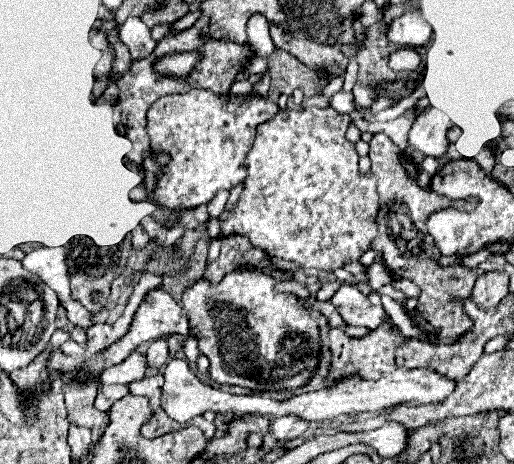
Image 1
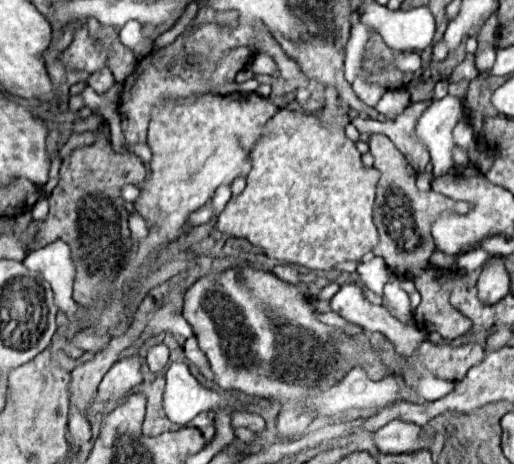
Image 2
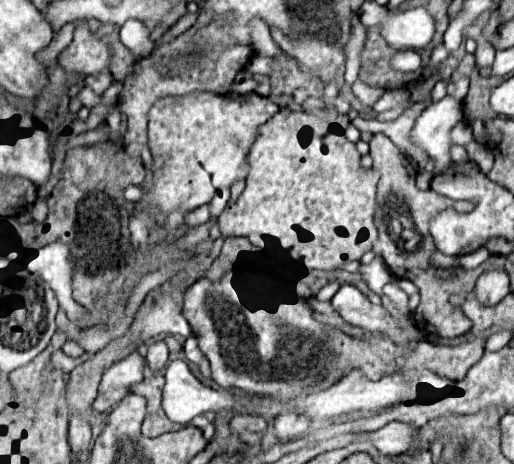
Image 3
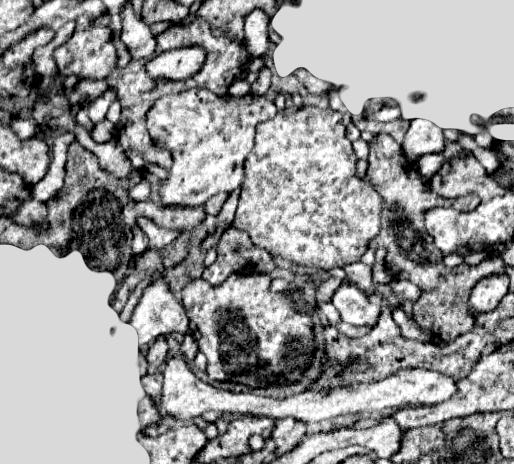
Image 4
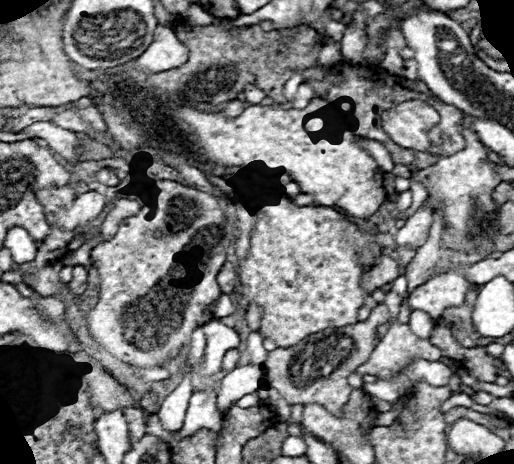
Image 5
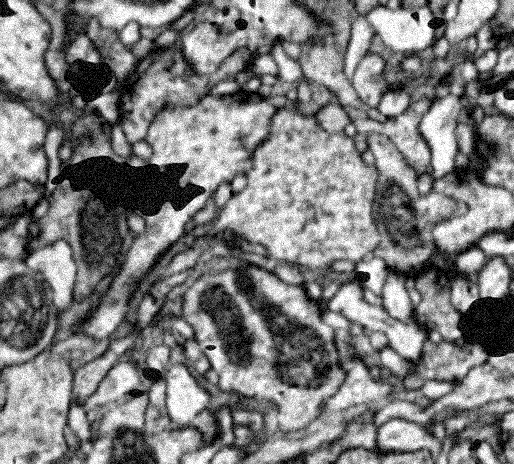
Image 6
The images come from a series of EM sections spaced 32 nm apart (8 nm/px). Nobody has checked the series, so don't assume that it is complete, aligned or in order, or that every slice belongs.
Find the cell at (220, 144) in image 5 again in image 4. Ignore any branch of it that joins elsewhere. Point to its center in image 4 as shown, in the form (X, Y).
(210, 136)

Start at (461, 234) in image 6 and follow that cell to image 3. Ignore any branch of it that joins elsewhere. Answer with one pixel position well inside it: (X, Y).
(496, 214)

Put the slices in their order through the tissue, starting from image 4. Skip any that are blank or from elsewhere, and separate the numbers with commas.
4, 1, 3, 2, 6, 5

